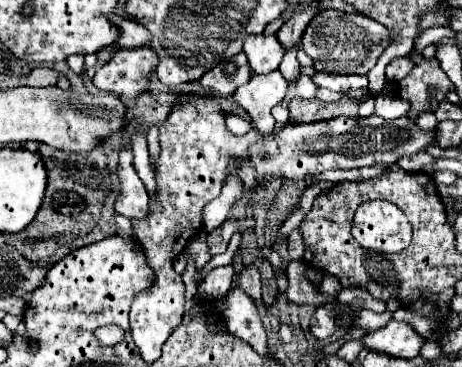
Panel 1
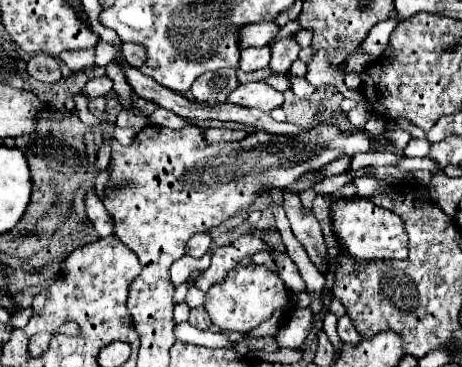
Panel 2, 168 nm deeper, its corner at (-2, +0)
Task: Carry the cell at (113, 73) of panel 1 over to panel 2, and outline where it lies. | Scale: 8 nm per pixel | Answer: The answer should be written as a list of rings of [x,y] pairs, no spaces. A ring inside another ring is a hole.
[[[99,76],[99,78],[89,80],[81,92],[89,98],[95,98],[95,96],[105,96],[111,88],[113,88],[113,80],[107,76]]]

